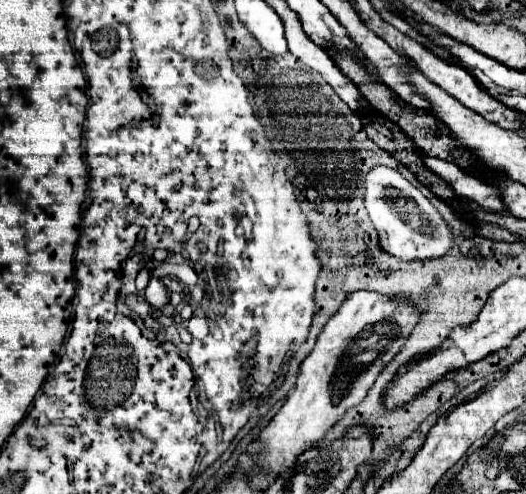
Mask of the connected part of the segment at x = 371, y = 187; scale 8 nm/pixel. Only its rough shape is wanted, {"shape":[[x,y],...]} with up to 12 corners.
{"shape":[[397,170],[365,176],[385,252],[435,260],[455,234]]}

